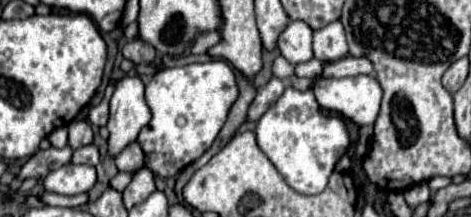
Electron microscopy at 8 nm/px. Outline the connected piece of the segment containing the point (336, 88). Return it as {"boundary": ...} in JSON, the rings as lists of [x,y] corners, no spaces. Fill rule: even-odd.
{"boundary":[[[352,76],[352,78],[316,78],[314,80],[314,96],[322,108],[328,108],[330,112],[338,112],[342,118],[354,122],[356,126],[374,126],[374,120],[378,118],[380,112],[380,102],[382,102],[382,86],[374,76]]]}

